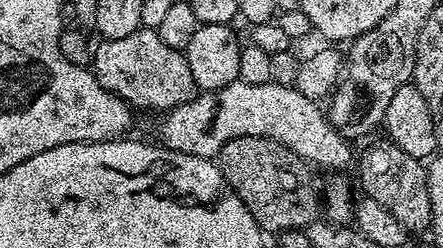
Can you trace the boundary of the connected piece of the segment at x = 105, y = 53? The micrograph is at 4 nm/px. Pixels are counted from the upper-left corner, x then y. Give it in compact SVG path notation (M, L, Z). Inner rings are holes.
M141 28L130 32L130 36L110 38L99 44L91 55L90 69L102 88L114 92L129 106L167 112L196 97L198 87L194 76L190 76L187 57L164 43L159 30Z

